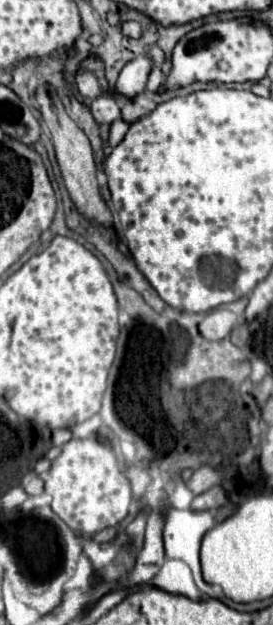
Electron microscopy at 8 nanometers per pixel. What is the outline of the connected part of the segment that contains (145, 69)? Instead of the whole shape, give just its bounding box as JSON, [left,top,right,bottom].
[115,55,155,97]

